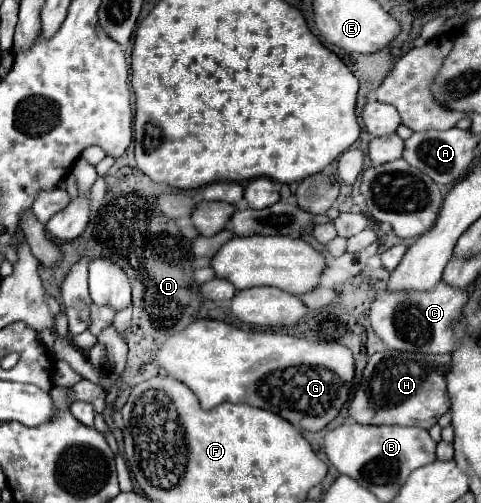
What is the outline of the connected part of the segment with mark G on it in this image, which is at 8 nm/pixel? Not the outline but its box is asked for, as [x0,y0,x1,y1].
[158,319,354,431]

